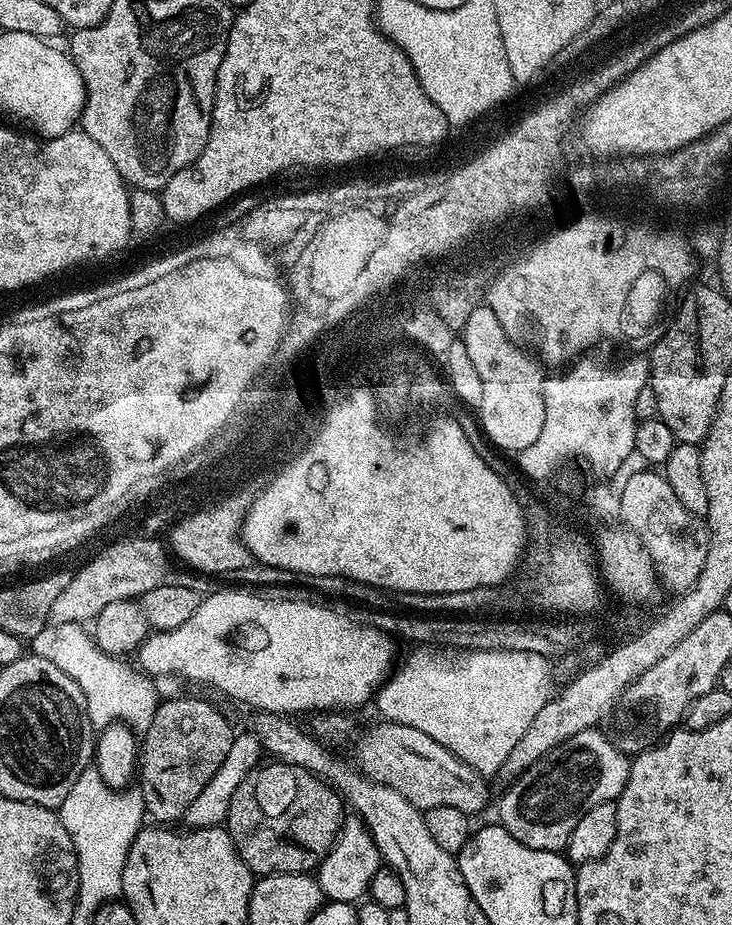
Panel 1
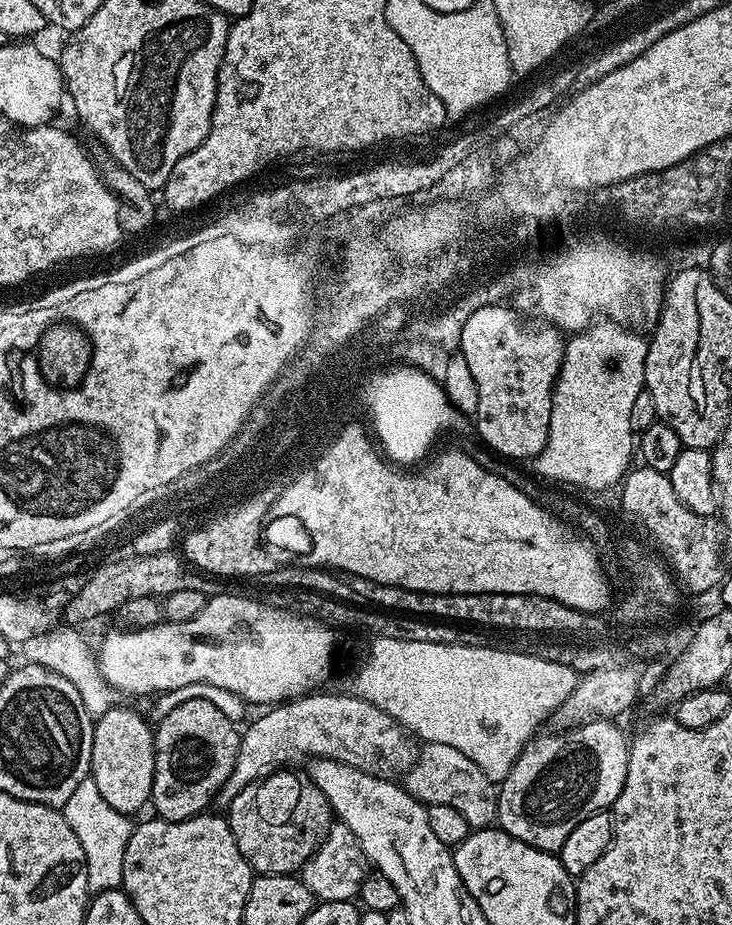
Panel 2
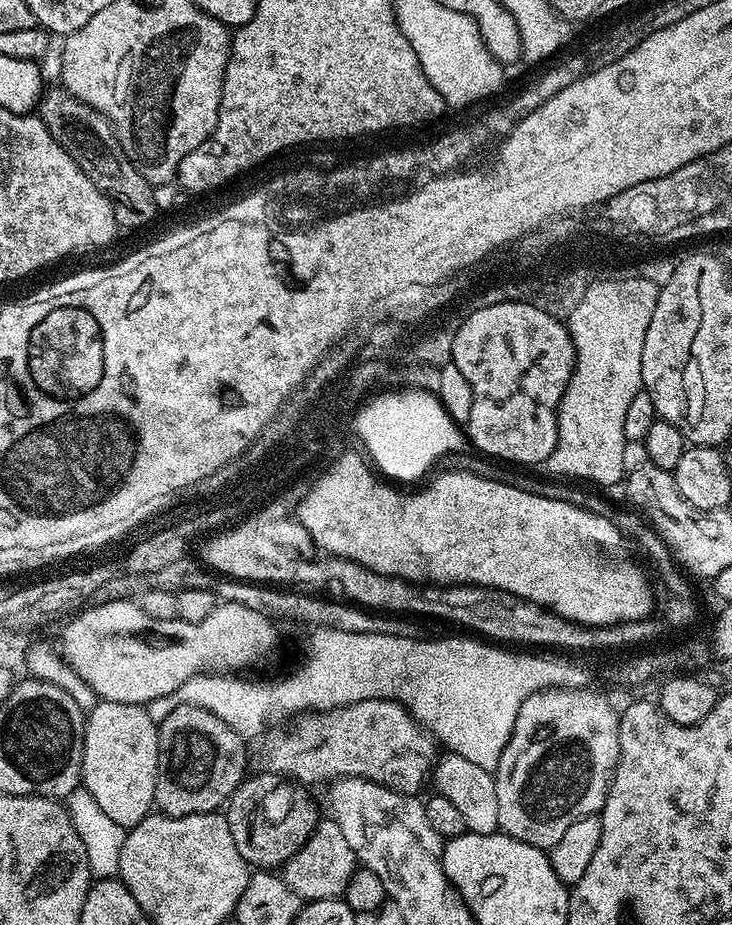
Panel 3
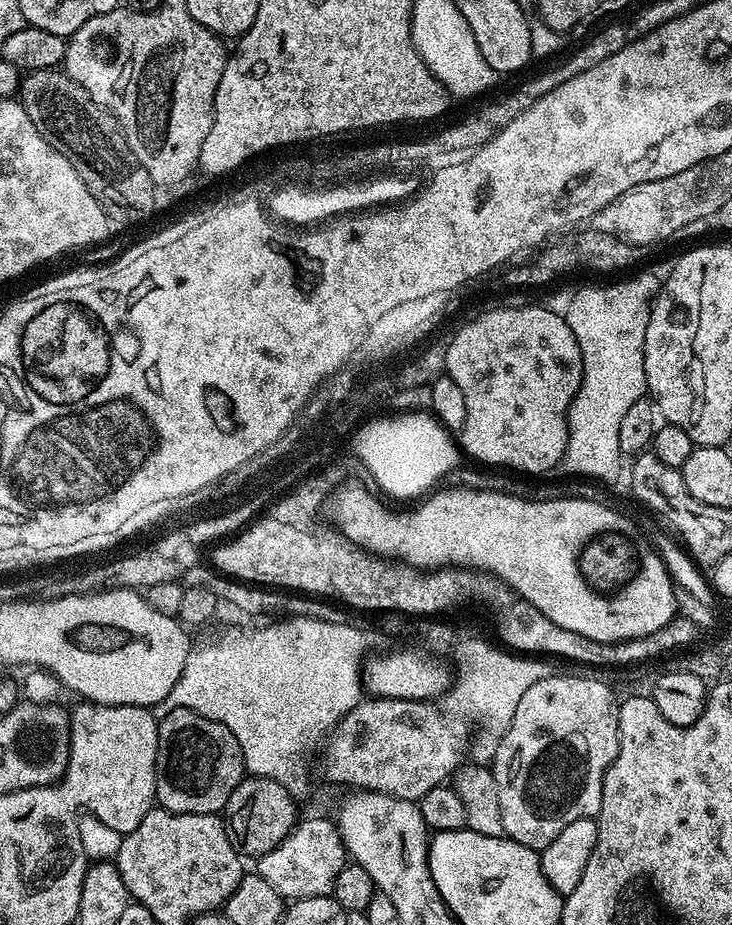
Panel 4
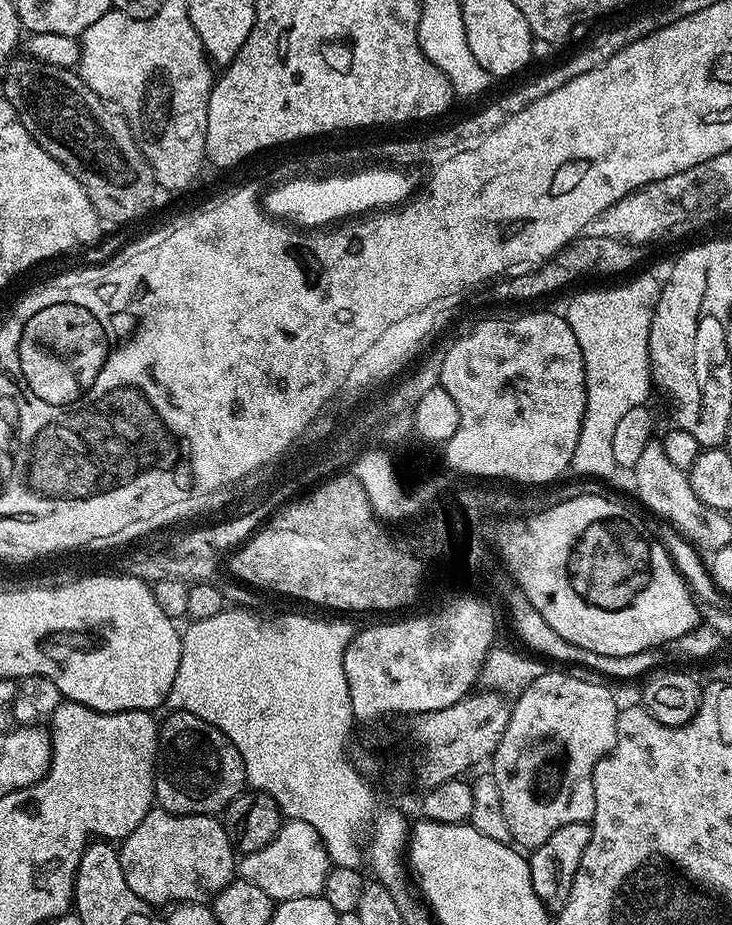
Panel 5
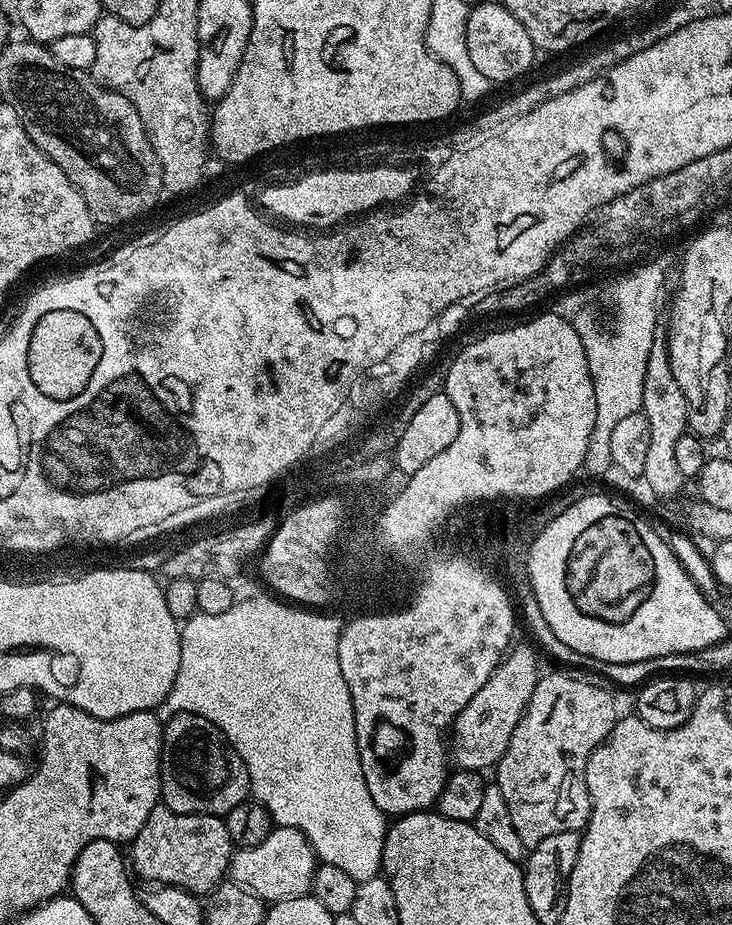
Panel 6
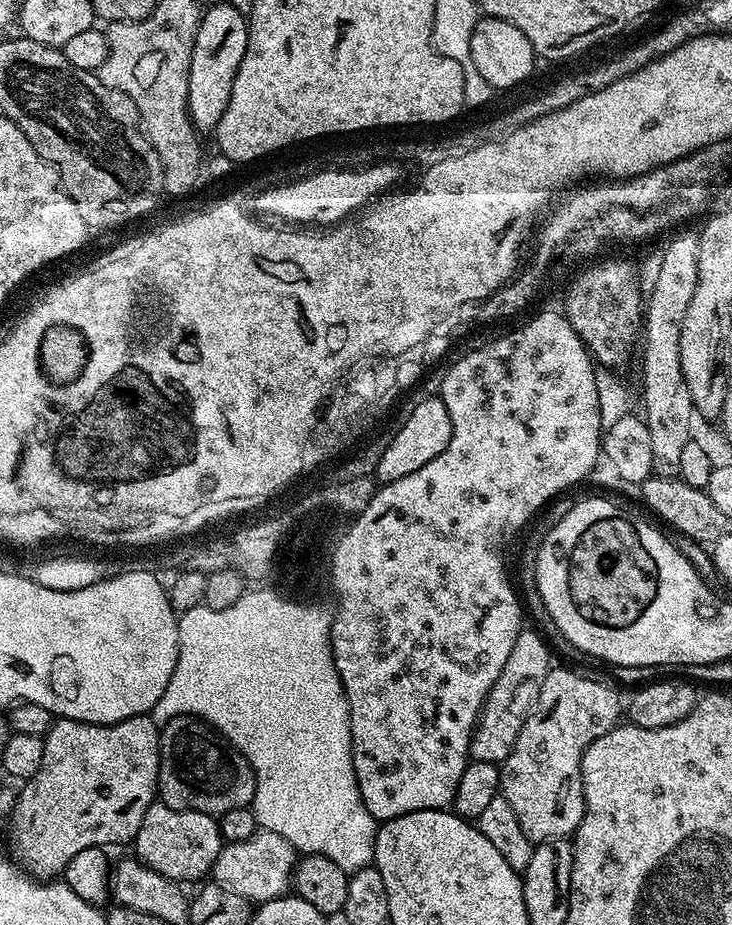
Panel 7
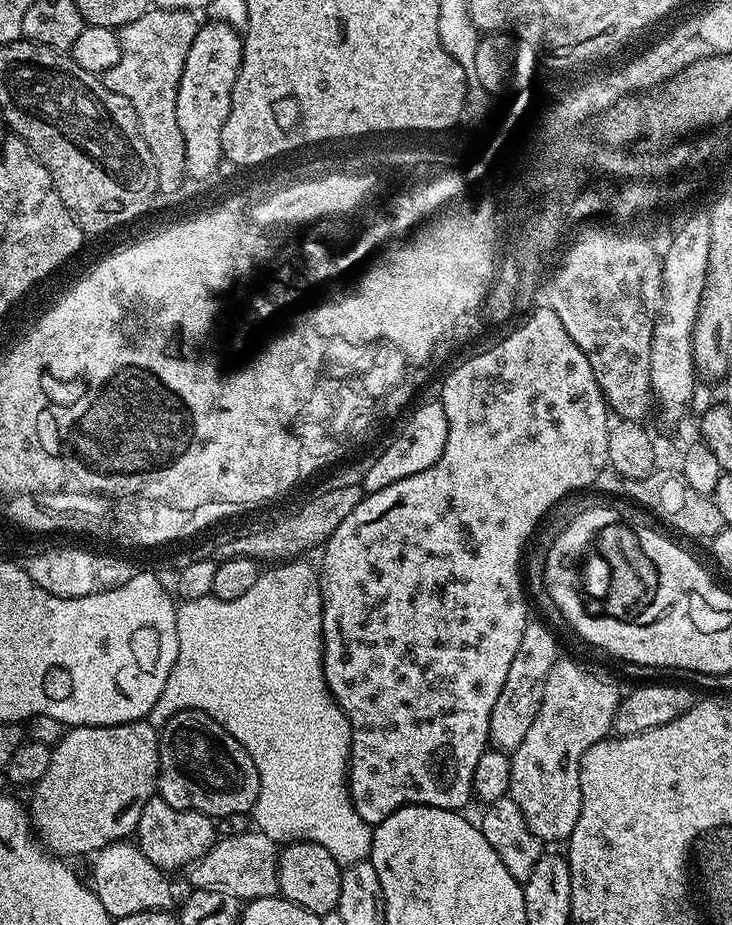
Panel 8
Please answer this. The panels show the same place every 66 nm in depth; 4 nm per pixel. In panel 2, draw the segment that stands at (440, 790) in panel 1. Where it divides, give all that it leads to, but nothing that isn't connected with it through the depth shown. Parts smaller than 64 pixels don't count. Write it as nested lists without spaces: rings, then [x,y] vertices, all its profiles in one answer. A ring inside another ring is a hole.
[[[425,743],[417,751],[415,764],[404,773],[402,787],[425,806],[437,804],[458,810],[458,814],[462,814],[473,829],[489,827],[497,819],[497,785],[486,778],[486,774],[482,774],[482,770],[478,770],[478,766],[474,766],[466,754],[454,750],[454,746]]]

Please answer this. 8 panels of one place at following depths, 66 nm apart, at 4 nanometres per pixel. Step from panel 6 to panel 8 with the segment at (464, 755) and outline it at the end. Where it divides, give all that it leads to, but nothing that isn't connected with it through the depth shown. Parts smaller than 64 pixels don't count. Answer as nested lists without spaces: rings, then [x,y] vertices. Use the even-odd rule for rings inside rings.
[[[529,622],[522,634],[522,643],[518,645],[518,654],[514,654],[514,662],[510,662],[510,674],[506,674],[506,682],[502,682],[502,690],[498,694],[498,702],[494,702],[494,710],[490,716],[491,747],[509,754],[522,746],[522,738],[530,731],[530,725],[538,714],[538,706],[542,706],[542,690],[546,690],[546,678],[550,678],[550,670],[558,659],[556,653],[556,636],[551,627],[543,622]]]

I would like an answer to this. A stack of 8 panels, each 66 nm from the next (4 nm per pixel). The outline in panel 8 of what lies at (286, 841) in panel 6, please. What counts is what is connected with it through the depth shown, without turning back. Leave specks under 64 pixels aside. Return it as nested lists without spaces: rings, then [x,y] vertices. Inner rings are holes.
[[[249,830],[237,836],[217,839],[210,851],[188,865],[186,875],[193,889],[222,890],[222,894],[230,894],[236,900],[247,902],[277,895],[277,859],[277,841],[266,838],[262,831]]]

